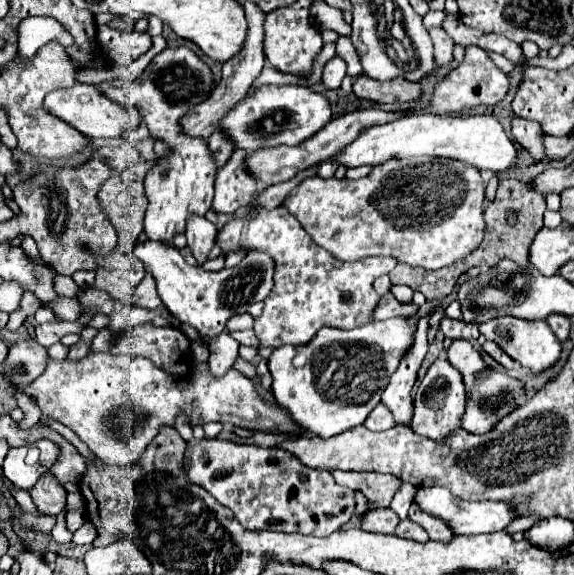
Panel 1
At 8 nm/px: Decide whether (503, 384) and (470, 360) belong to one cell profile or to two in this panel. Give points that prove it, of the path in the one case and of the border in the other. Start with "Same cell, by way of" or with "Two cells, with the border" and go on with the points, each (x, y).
Two cells, with the border (467, 391), (470, 390), (472, 384), (474, 383), (474, 376), (479, 371), (485, 369), (486, 366)

